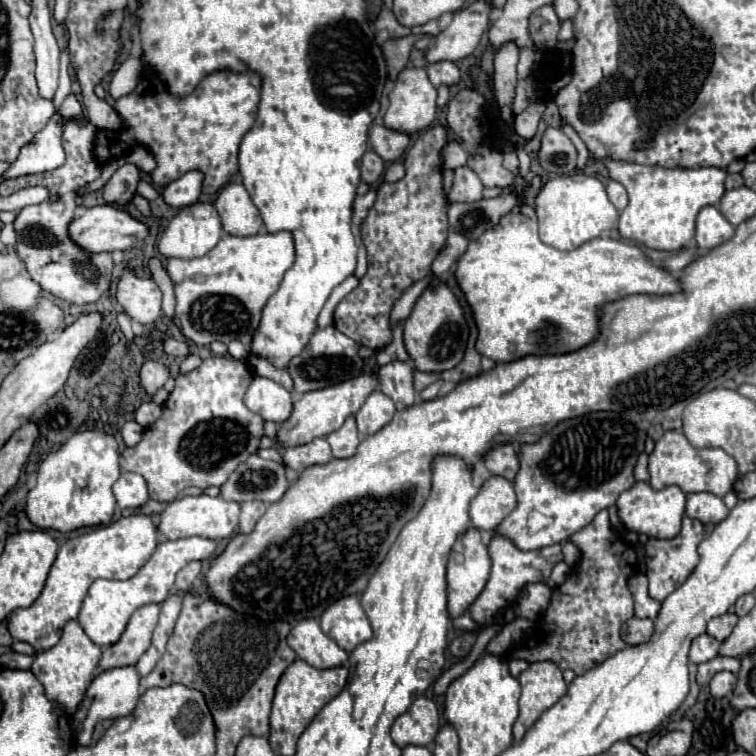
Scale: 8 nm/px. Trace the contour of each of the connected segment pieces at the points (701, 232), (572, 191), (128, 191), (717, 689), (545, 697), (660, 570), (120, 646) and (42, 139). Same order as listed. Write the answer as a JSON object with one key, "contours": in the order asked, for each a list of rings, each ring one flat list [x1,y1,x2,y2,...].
{"contours":[[[705,206,699,212,695,240,701,250,713,250,715,246,727,242,733,234,735,234,735,226,729,224,717,208]],[[583,172,547,180,535,198,535,210,541,240,557,250,575,250,583,246,585,242,609,232,619,218,619,212,605,194,605,186]],[[133,164,121,166,111,180,103,188,103,200,107,204,117,204,117,206,127,206,135,196,137,196,137,184,143,178,143,170,139,170]],[[717,672,717,674,711,678,711,682,709,682,711,696,713,696,713,698,723,698,723,696,727,696,727,694,735,688,735,682,737,682,735,674,731,674,731,672]],[[547,660,529,664,529,668,519,674,519,684,523,694,519,700,519,718,513,728,515,744,519,744,539,716,567,692,561,670,555,666,555,662]],[[689,516,683,518,683,528,681,532,671,538,671,540,657,540,651,538,645,546,647,550,647,578,649,578,649,594,655,600,665,600,675,588,679,588,687,576,693,572,693,568,699,562,699,554,697,554,697,544,703,540,705,530,703,524,699,520,693,520]],[[145,604,131,616,123,636,111,648,103,648,103,658,99,670,109,670,115,666,135,664,143,652,151,646,151,634,159,620,159,604]],[[55,112,49,124,35,136,35,142,31,146,23,146,19,158,15,160,15,164,9,166,5,178,47,172,63,166,65,164,65,150,61,142,63,122,65,122,63,116]]]}

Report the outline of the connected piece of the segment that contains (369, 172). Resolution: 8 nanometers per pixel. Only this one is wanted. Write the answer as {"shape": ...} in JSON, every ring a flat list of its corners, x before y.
{"shape":[[367,150,367,152,363,154,363,160,361,160,363,182,367,182,367,184,371,184,371,186,377,184,377,182,381,180,381,176,383,176,383,170,385,170,383,158,381,158,377,152]]}

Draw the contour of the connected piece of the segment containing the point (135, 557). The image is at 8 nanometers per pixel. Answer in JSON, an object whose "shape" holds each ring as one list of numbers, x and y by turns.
{"shape":[[135,514,119,518,109,526,95,528,83,536,69,538,57,552,57,560,49,570,41,596,29,608,19,608,9,616,9,632,15,640,29,642,37,652,47,650,59,642,61,630,69,620,75,620,81,602,97,578,129,580,153,556,159,542,159,530,153,516]]}

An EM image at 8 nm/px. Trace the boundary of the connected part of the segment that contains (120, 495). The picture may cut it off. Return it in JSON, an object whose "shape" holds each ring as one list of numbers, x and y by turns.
{"shape":[[123,472,113,484,113,494,119,508,139,508,149,500,143,476,133,472]]}

